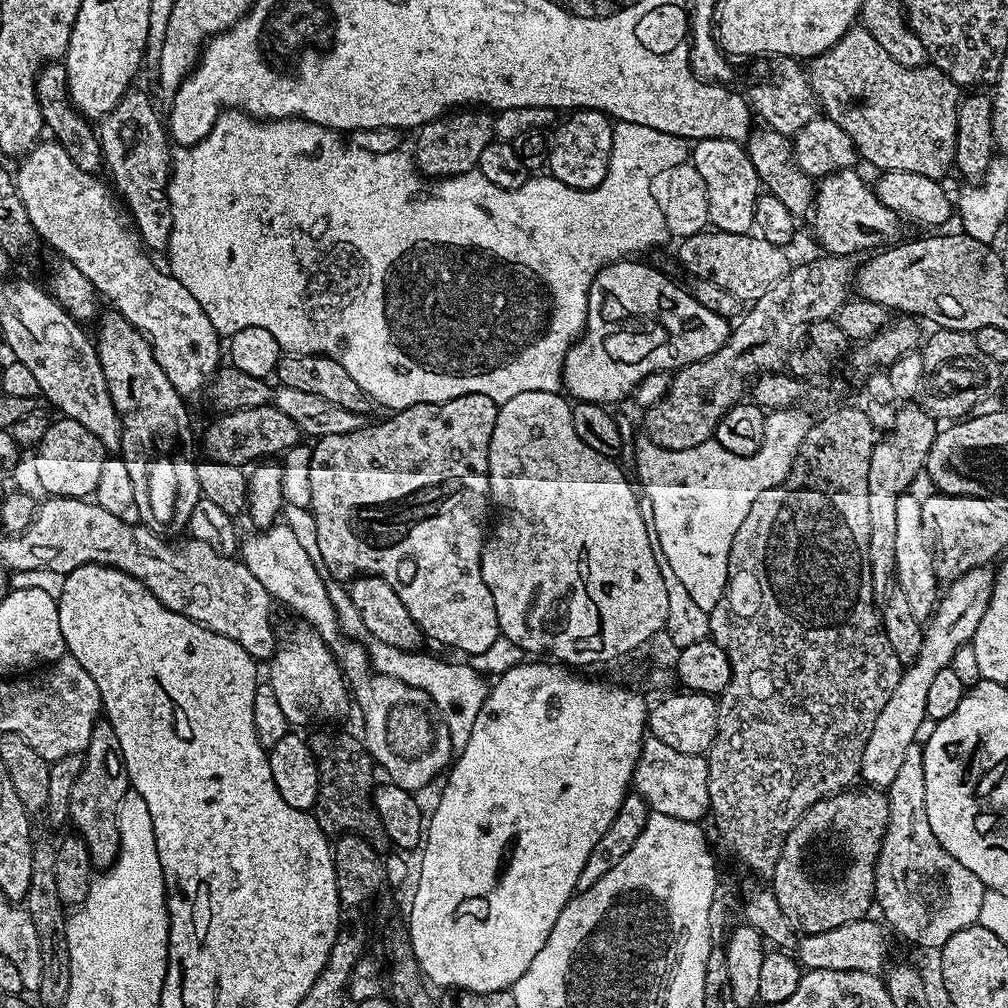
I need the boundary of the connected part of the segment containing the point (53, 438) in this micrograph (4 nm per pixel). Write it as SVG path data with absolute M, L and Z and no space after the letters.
M56 418L45 430L44 437L36 448L36 480L48 491L49 497L88 498L95 493L98 486L104 459L106 450L102 442L98 442L94 434L86 430L86 426L67 418Z

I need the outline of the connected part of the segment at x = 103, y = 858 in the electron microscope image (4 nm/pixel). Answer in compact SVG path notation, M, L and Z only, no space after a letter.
M100 718L92 727L88 748L82 753L84 765L82 774L78 774L78 782L74 782L74 790L70 790L70 810L68 819L75 835L84 839L90 852L90 858L97 869L103 870L116 860L120 846L118 834L118 806L128 791L128 775L124 769L124 760L120 756L118 734L114 734L114 726L106 718Z

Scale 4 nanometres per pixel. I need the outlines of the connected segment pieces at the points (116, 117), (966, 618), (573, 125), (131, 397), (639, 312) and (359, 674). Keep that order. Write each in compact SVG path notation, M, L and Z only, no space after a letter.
M129 90L125 93L110 110L110 114L99 121L102 164L106 172L108 168L112 175L111 183L136 229L140 243L153 253L163 253L170 242L172 229L172 211L168 197L170 152L167 152L170 136L162 123L161 113L160 116L156 113L151 98L144 92L136 91Z
M988 566L980 567L949 583L946 588L948 593L939 597L936 610L927 625L918 658L901 671L898 687L894 694L890 694L890 702L886 702L882 714L878 714L874 730L870 730L870 742L866 742L866 750L862 750L859 779L865 785L887 790L890 782L894 782L894 777L898 775L906 758L906 750L916 743L914 733L918 730L918 725L926 719L926 690L930 687L930 682L938 675L938 670L951 665L959 648L971 641L986 614L986 606L995 584L996 572Z
M578 108L569 111L565 116L568 117L565 120L563 117L547 137L547 171L554 178L558 178L558 182L566 182L566 186L590 190L598 186L602 178L606 178L606 170L610 166L614 146L613 121L605 112L593 108Z
M115 310L105 311L99 317L98 325L100 329L97 330L96 336L94 332L94 343L96 345L96 353L98 354L98 362L102 366L102 374L106 378L106 386L110 390L110 398L114 410L120 416L120 450L119 455L126 462L126 471L129 472L130 478L134 482L134 502L136 503L136 516L139 523L143 524L145 528L150 529L151 532L157 532L159 536L167 536L169 538L176 538L187 529L190 522L190 514L194 510L194 506L198 506L200 501L200 487L198 486L198 470L196 465L198 463L198 448L192 445L192 420L188 417L188 408L185 397L178 394L178 390L174 390L174 386L170 382L170 378L166 378L166 374L162 370L162 366L158 366L158 358L154 358L154 350L150 346L150 342L139 332L135 326L130 322L126 322L126 318L121 316Z
M629 258L627 260L617 260L614 264L608 264L604 269L596 275L594 282L588 291L588 317L584 323L584 333L580 335L580 339L572 345L572 349L566 354L564 359L564 370L562 373L562 384L566 389L567 395L575 398L577 401L586 404L602 404L605 406L613 406L619 400L628 400L633 395L636 388L650 374L655 372L669 372L679 370L685 364L693 364L699 360L705 360L706 357L712 356L715 352L723 346L728 340L728 333L730 331L730 324L727 319L714 314L711 310L706 310L700 302L698 302L687 287L679 288L674 281L668 276L663 276L656 268L651 268L648 264L636 264L635 259Z
M276 522L272 527L253 531L252 534L253 536L248 536L245 540L243 537L238 548L239 559L244 561L250 574L254 574L254 578L258 578L258 582L262 582L262 586L266 586L273 601L280 603L281 600L290 611L297 612L301 616L300 620L314 629L331 647L332 653L336 657L336 663L350 685L355 707L360 707L360 712L364 715L362 739L368 753L372 755L373 761L379 767L380 764L384 767L384 772L388 775L385 777L391 783L402 786L402 790L407 792L419 793L419 788L426 787L440 771L441 775L454 760L452 739L447 726L440 718L436 705L422 689L410 686L393 676L375 671L367 647L359 639L349 638L338 630L336 611L330 602L330 594L328 593L329 581L326 579L325 573L318 567L317 561L312 560L310 554L306 554L306 550L302 550L302 545L299 544L298 538L294 535L294 530L290 530L288 524Z

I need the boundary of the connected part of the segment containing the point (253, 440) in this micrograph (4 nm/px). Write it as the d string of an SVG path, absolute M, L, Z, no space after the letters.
M275 403L254 406L254 410L222 412L215 418L217 420L210 421L204 432L204 448L202 444L203 455L209 460L248 466L253 462L279 457L302 440L300 427L286 414L282 414L282 410L278 410Z

